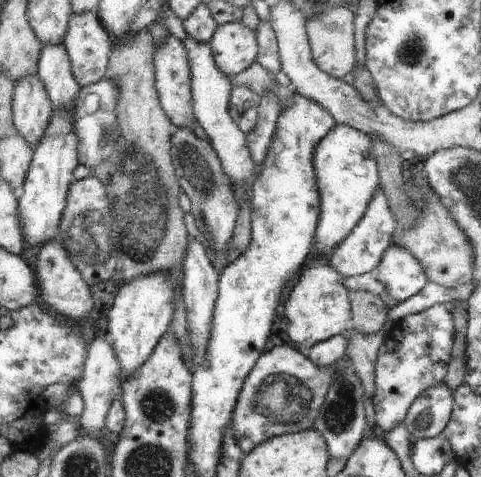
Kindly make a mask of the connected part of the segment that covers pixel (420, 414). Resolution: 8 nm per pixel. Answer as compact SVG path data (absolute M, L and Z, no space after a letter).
M434 384L412 402L403 422L413 442L443 434L454 410L452 393L446 384Z

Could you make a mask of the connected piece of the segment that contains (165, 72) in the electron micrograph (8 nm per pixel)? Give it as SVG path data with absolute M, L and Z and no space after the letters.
M170 34L164 46L156 47L155 65L157 87L170 120L173 120L176 127L194 130L194 124L198 122L198 116L194 110L194 89L192 88L194 78L192 78L192 64L190 64L188 48L184 41Z

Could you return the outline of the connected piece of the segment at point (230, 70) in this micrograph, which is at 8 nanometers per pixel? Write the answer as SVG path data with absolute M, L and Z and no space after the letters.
M240 22L218 25L209 44L218 68L227 77L252 67L257 59L256 38Z

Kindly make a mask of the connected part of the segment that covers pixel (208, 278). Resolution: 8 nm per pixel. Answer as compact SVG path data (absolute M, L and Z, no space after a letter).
M194 236L189 237L189 250L185 260L185 279L183 280L186 308L188 308L188 316L190 317L190 340L192 340L192 346L196 348L192 366L189 366L194 374L198 372L198 366L202 364L206 350L208 350L208 336L210 336L212 315L214 308L216 308L218 287L221 280L219 272L213 267L212 260L208 259L208 252L204 247Z

